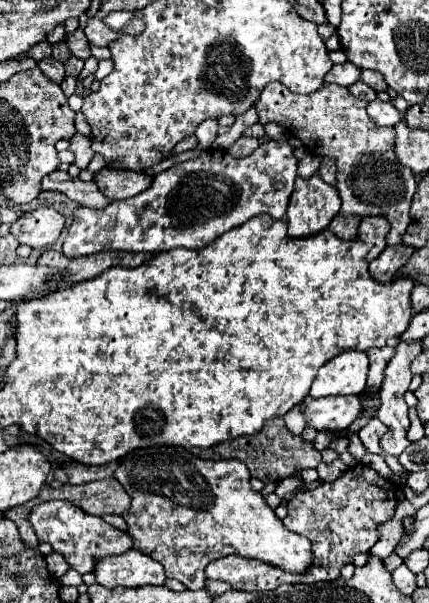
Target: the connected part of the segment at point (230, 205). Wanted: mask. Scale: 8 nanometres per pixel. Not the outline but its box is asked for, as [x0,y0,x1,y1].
[63,141,297,259]

